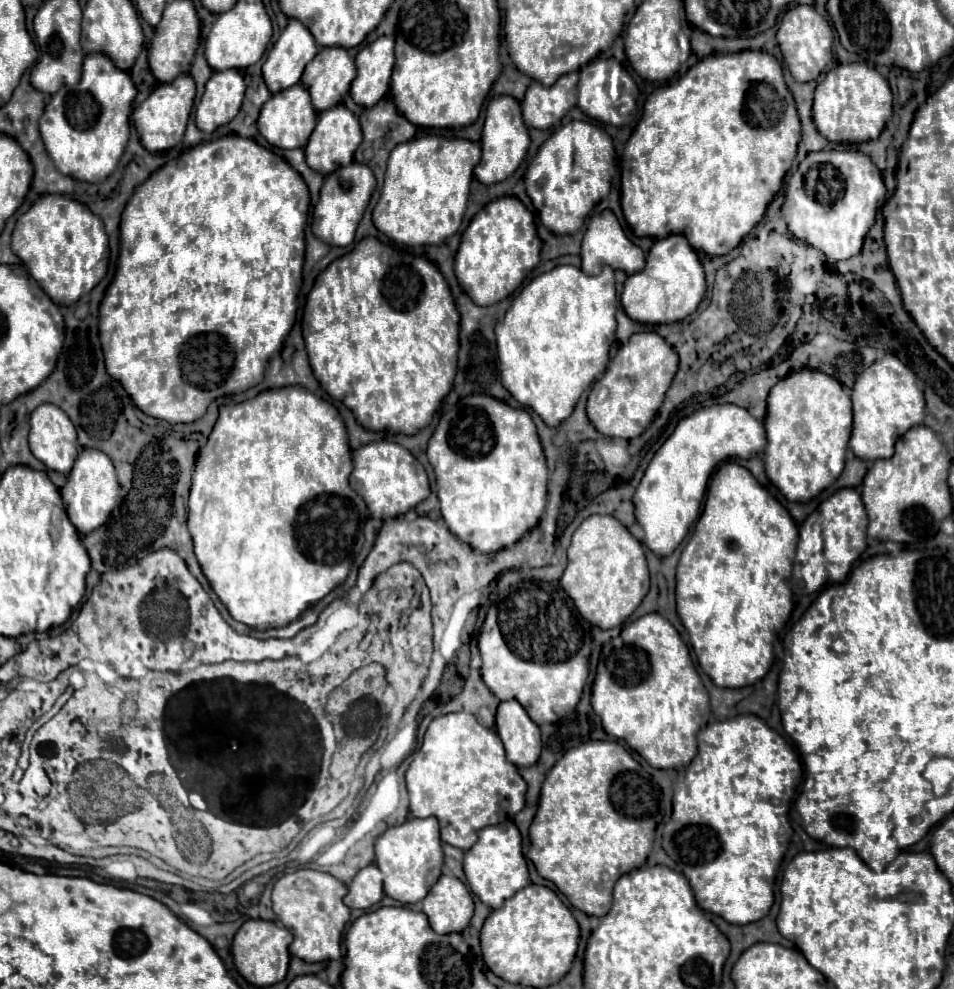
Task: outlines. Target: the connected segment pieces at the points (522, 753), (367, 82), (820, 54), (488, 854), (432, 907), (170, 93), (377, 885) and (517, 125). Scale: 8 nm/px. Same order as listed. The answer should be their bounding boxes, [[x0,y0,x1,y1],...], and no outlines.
[[496,702,540,766],[350,36,394,106],[778,6,832,82],[464,820,530,908],[424,874,474,934],[132,74,196,152],[344,864,382,910],[474,96,530,184]]

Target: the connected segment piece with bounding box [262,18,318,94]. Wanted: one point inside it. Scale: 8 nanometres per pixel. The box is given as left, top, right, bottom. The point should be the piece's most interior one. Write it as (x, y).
(295, 48)

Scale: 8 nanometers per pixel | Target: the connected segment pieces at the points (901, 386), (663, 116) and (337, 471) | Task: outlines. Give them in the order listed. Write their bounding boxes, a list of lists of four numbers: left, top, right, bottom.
[[850,354,926,462],[621,50,800,256],[188,386,368,630]]

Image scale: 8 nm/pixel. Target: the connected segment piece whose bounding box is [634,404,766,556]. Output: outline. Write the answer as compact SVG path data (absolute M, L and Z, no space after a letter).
M716 404L682 418L672 436L652 458L636 494L636 520L644 528L644 546L658 556L668 556L684 540L690 524L700 514L710 476L728 458L750 458L762 454L766 430L748 410L734 404Z

